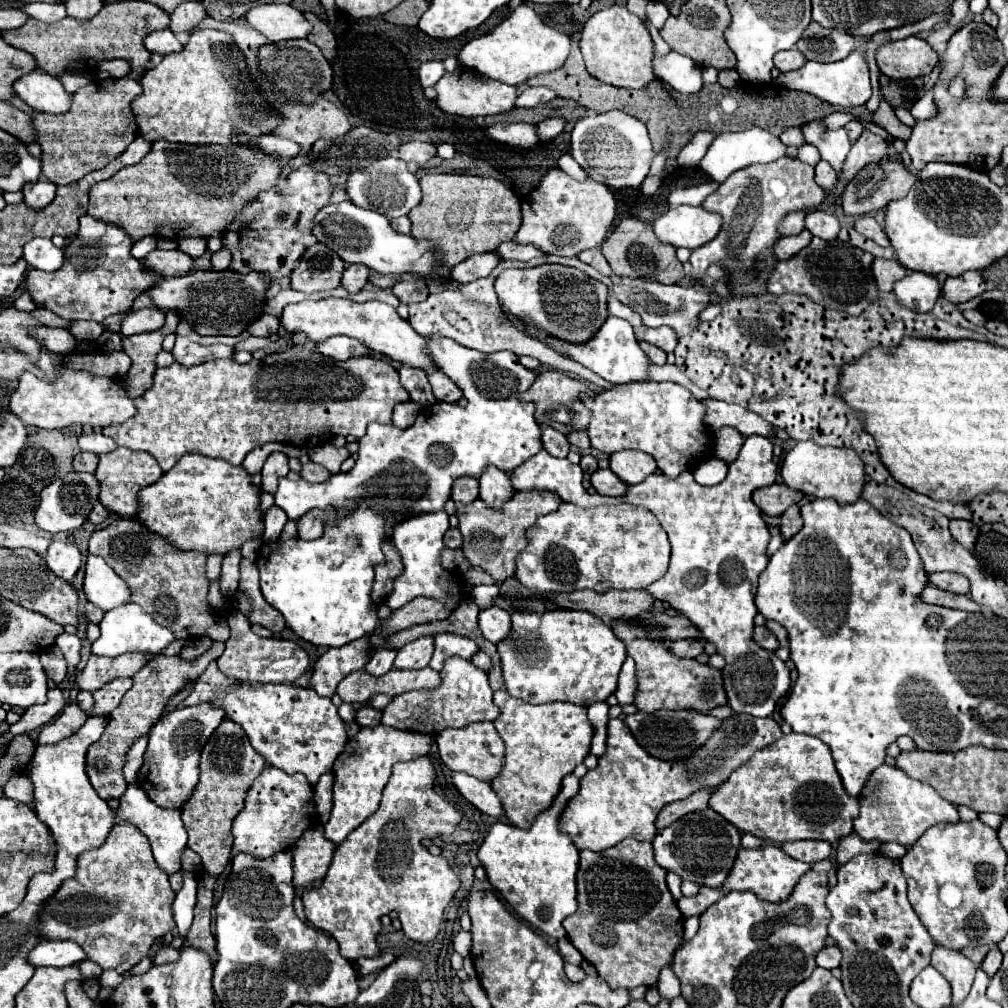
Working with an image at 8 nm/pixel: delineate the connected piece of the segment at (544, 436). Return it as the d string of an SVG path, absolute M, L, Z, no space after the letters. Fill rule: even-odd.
M541 426L541 442L543 442L543 448L557 458L565 458L571 448L567 436L549 426Z

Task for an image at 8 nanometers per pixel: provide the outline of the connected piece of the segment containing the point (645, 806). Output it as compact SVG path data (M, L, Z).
M733 714L731 718L727 718L723 722L723 726L713 732L713 736L705 742L705 746L691 756L687 762L661 762L653 756L649 756L633 738L631 730L627 728L627 724L621 718L611 718L609 720L609 734L607 734L607 752L599 758L597 768L589 770L583 778L581 778L581 790L575 798L569 800L565 812L561 814L561 828L563 832L567 832L571 836L571 840L577 844L579 850L593 850L593 852L601 852L607 850L611 846L615 846L617 842L621 842L623 838L635 838L641 842L651 842L657 834L657 826L655 826L655 818L659 814L659 810L675 800L683 800L689 794L693 794L695 790L699 790L701 786L711 786L717 788L725 778L729 778L729 774L739 768L743 762L747 762L753 752L765 748L767 744L779 740L781 728L777 724L775 718L755 718L755 716L745 716L745 714Z

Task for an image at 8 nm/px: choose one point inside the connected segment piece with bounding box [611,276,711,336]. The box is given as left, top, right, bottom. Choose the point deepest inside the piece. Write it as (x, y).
(659, 305)

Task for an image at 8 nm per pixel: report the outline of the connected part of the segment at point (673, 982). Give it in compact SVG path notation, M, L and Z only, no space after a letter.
M669 966L661 970L656 988L660 996L669 1002L673 1000L673 997L681 995L680 981Z

